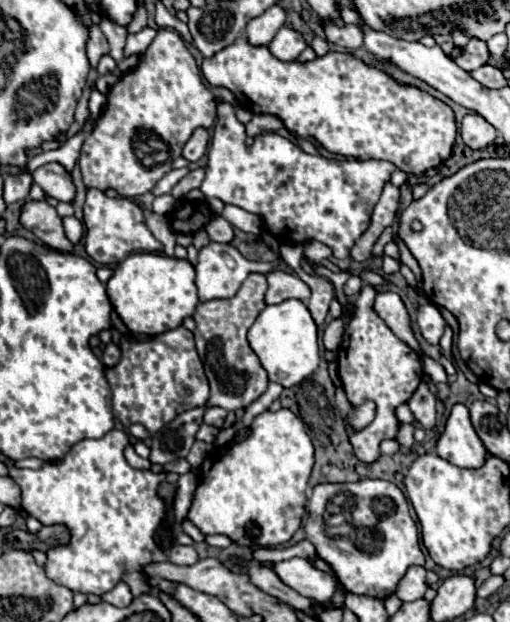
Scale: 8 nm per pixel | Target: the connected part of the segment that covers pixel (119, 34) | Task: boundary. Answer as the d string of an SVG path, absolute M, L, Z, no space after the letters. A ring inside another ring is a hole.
M102 19L102 21L100 21L100 29L102 29L102 33L106 35L106 39L108 39L108 43L110 43L110 55L112 55L116 61L122 61L122 51L124 51L126 37L128 37L126 27L116 25L116 23L110 21L110 19Z

